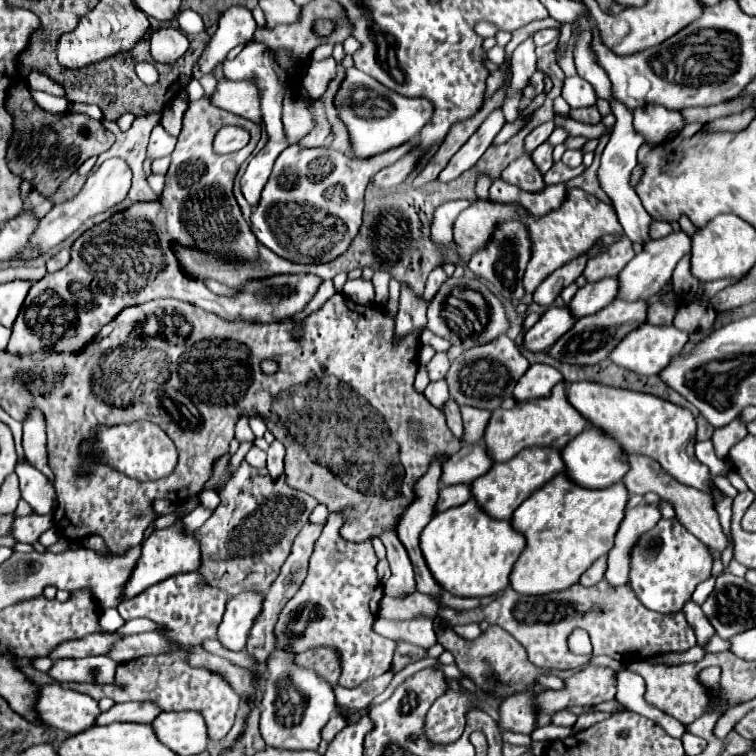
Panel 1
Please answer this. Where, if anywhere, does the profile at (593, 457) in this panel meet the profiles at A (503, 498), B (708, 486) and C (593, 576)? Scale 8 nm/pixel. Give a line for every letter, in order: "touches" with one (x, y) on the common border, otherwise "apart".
A: touches (562, 461)
B: touches (608, 436)
C: apart

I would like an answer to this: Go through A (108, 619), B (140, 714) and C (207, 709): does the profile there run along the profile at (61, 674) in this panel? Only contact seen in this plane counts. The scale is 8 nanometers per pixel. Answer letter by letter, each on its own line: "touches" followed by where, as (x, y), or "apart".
A: apart
B: apart
C: touches (97, 683)

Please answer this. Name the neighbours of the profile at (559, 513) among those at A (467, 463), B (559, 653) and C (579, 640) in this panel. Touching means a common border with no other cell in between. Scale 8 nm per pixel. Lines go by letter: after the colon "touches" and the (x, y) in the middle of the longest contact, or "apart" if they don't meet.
A: apart
B: touches (541, 594)
C: apart

